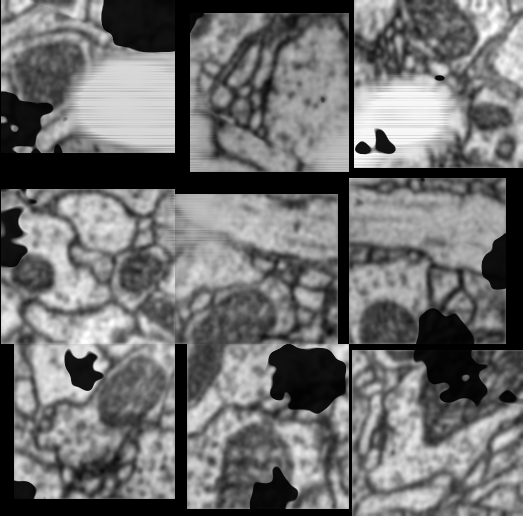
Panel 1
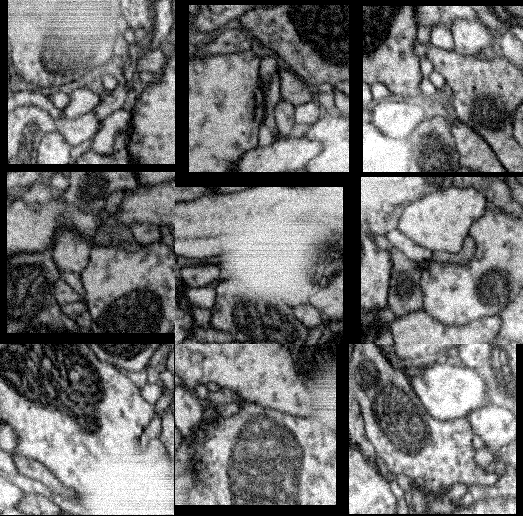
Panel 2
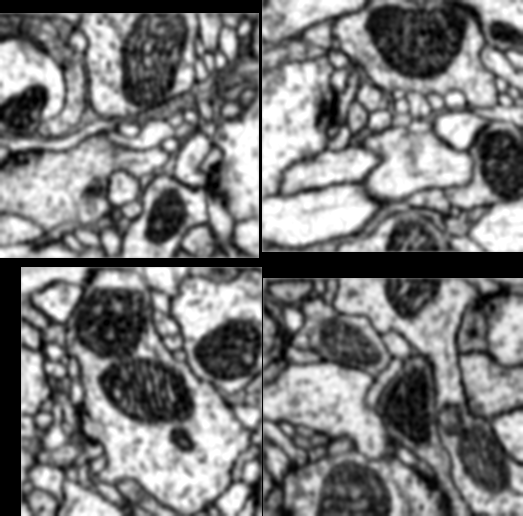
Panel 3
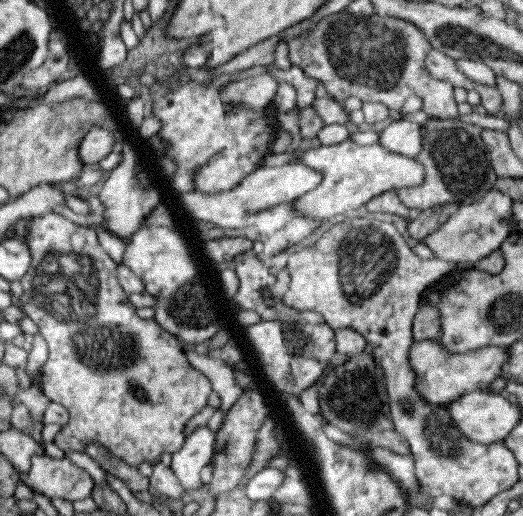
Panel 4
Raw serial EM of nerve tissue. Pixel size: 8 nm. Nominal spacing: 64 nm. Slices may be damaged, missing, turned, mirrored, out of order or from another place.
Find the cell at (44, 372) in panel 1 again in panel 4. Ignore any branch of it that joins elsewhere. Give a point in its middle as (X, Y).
(486, 418)

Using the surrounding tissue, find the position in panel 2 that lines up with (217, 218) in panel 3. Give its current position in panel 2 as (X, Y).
(142, 182)

